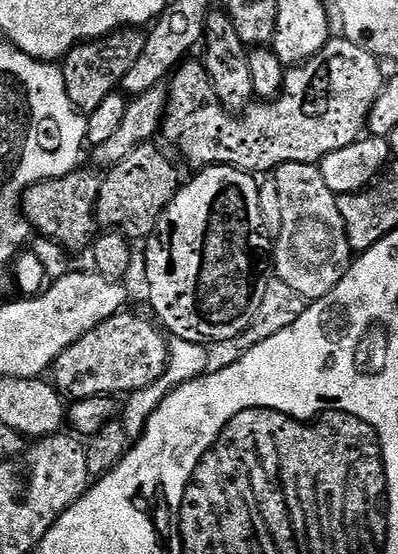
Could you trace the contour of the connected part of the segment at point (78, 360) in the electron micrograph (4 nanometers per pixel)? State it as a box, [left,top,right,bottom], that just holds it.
[52,314,168,400]

